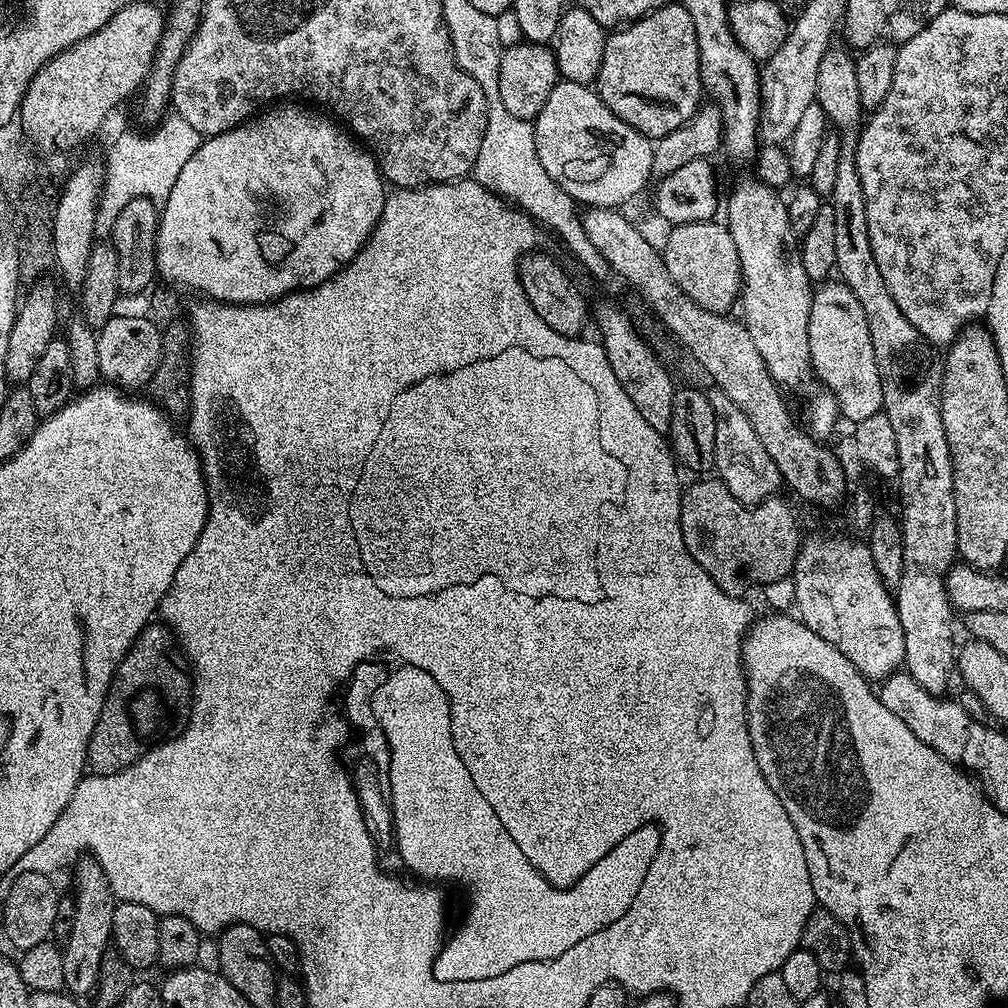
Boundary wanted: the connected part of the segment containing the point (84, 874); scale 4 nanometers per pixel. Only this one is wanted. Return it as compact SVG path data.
M90 854L80 856L74 865L74 871L76 871L76 896L74 895L72 900L74 918L68 939L62 944L62 978L64 988L73 997L85 998L84 996L91 997L97 991L102 958L112 944L114 897L102 866Z

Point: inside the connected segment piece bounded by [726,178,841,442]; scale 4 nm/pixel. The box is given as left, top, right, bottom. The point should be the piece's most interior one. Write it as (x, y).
(777, 294)

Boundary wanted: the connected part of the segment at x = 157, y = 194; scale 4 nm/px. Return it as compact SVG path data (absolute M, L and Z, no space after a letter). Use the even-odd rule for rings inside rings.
M175 114L165 115L162 123L151 131L153 132L149 136L124 132L109 146L103 190L100 192L99 206L93 220L95 235L109 235L118 214L134 198L146 197L156 202L163 201L170 194L170 186L174 186L182 166L186 166L186 158L191 158L202 142L202 137L194 130L194 126L190 126L186 118Z

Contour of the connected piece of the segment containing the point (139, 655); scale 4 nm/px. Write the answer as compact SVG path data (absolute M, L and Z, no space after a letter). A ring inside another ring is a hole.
M149 622L112 675L102 714L94 726L94 734L90 734L87 767L97 776L126 770L144 755L144 740L150 739L152 732L157 732L161 741L180 735L188 725L191 691L192 677L171 631L163 623Z

